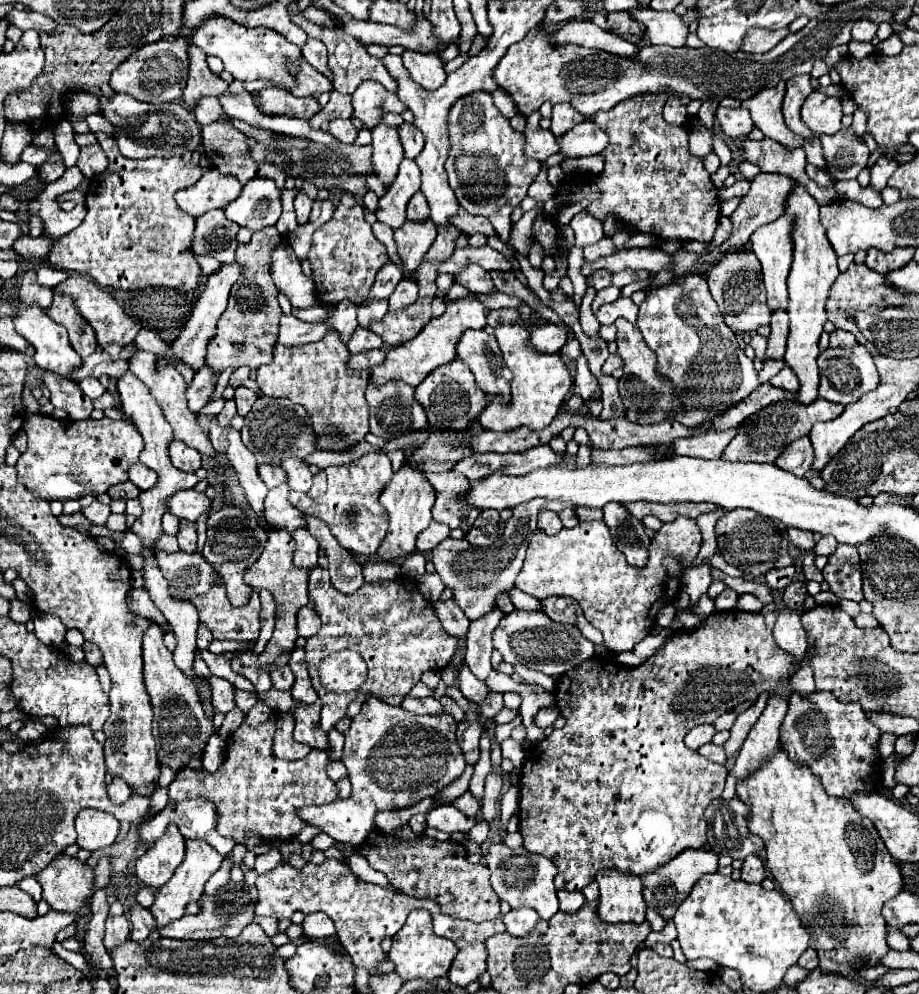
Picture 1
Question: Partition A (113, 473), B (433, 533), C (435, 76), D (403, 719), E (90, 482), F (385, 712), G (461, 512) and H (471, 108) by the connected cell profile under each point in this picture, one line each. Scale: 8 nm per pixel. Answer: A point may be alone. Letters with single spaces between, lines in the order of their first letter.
A E
B
C
D F
G
H

